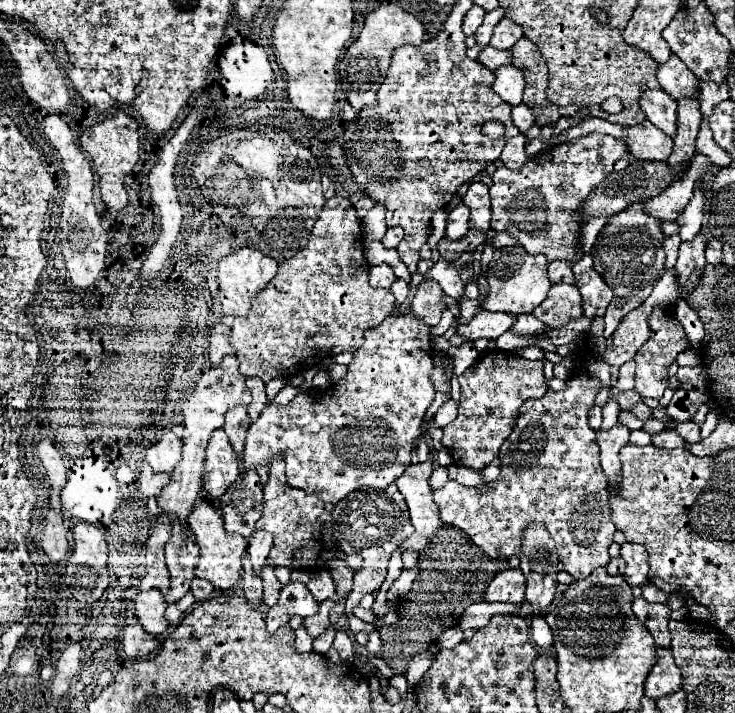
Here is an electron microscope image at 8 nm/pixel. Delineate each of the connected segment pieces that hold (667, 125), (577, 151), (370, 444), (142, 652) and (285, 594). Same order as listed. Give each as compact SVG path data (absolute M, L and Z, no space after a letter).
M644 90L640 96L640 108L654 126L664 130L668 136L676 134L676 100L664 90Z
M590 132L582 138L558 144L526 162L520 172L498 166L492 176L492 230L506 232L526 248L528 254L544 254L548 262L570 260L578 262L584 252L580 248L582 216L580 206L590 192L614 170L614 162L630 158L630 148L624 140Z
M394 310L382 324L364 332L364 344L354 352L354 360L348 364L348 374L342 382L328 390L308 390L290 400L288 406L268 404L260 418L250 424L246 432L246 448L242 452L244 466L256 468L258 464L270 464L272 456L286 452L286 478L290 486L302 488L308 494L318 494L324 504L336 504L352 490L374 486L386 488L410 466L412 440L420 434L420 424L426 408L434 400L432 372L432 336L416 316L400 314Z
M138 622L134 630L124 630L122 646L124 646L124 652L126 652L130 658L136 658L136 656L148 656L148 654L152 654L154 650L158 650L160 640L158 640L156 636L144 632L144 628L142 628L140 622Z
M290 582L282 588L276 608L268 610L268 616L266 616L268 632L276 632L284 624L288 624L290 618L296 614L302 618L308 618L308 616L314 616L318 610L320 610L320 602L312 596L306 584Z

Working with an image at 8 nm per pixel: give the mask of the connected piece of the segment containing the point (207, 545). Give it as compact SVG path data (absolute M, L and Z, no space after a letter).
M202 502L200 506L196 506L192 510L188 524L196 536L198 546L200 546L200 562L196 566L196 576L212 582L220 590L232 588L242 574L242 554L246 552L246 546L248 546L246 538L236 536L236 534L228 534L222 524L220 508L212 506L208 502Z

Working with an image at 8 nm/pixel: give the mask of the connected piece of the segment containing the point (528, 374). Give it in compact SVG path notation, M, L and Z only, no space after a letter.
M488 350L458 376L460 382L460 402L458 418L444 428L442 444L450 452L456 466L486 468L494 458L498 458L502 442L510 436L512 426L518 418L518 408L528 398L542 398L546 394L546 382L542 374L544 360L526 360L514 352Z

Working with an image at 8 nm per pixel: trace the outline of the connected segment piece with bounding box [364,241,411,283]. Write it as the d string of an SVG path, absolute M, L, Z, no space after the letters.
M365 241L364 256L370 266L387 263L390 265L396 277L406 280L410 283L411 274L407 271L407 267L400 260L396 249L387 249L381 241Z

